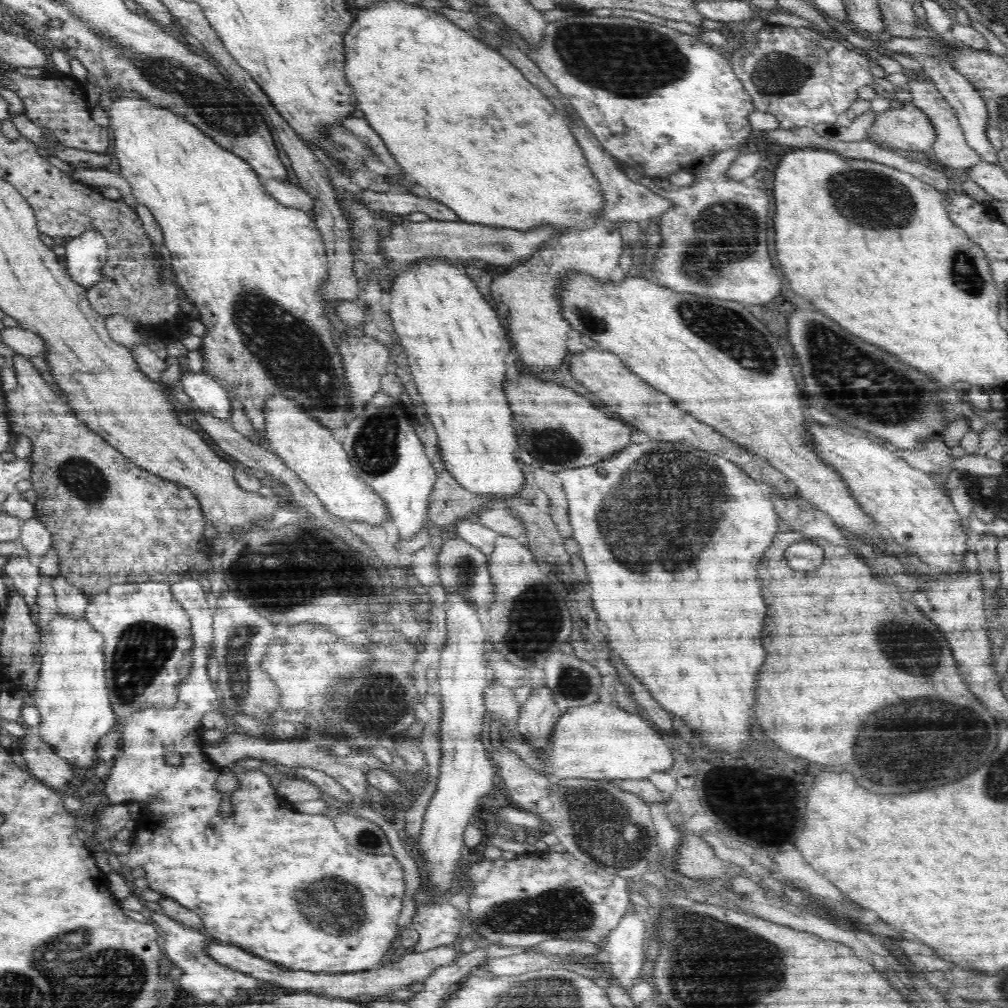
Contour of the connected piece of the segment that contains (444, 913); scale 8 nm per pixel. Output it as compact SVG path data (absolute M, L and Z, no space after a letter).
M450 901L434 906L421 906L418 902L411 922L420 938L413 953L452 945L465 931L465 915Z

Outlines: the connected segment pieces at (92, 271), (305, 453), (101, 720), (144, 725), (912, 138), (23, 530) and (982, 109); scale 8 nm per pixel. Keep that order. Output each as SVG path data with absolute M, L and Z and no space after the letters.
M88 230L68 241L66 246L66 270L74 282L92 287L102 278L106 260L106 239L96 230Z
M276 394L268 396L262 412L264 437L272 452L296 472L328 511L345 522L367 522L372 526L382 526L387 521L383 502L355 475L345 448L334 438L329 427L321 424L302 406L296 406L294 402Z
M59 612L53 616L47 626L42 628L40 633L44 646L33 701L39 712L38 734L42 737L43 742L48 743L56 751L58 756L78 766L88 768L99 762L96 744L117 721L112 712L112 704L108 700L108 690L106 690L106 680L104 680L102 635L86 622L85 616L74 619L68 615L59 615Z
M186 577L178 582L171 584L171 591L175 599L184 608L184 611L190 617L192 627L192 668L186 680L180 680L178 686L178 704L174 708L164 707L164 705L148 705L126 716L122 721L121 742L118 743L118 754L114 756L113 764L110 764L110 775L104 779L105 782L105 797L109 798L112 805L126 804L130 801L144 803L146 812L143 812L143 817L149 814L162 814L168 816L154 816L154 826L150 826L143 822L139 828L133 831L133 843L130 841L130 851L127 855L112 856L115 866L122 865L133 871L136 868L142 868L148 879L148 888L152 888L154 892L159 892L161 896L168 896L172 900L176 900L178 904L184 906L188 910L195 912L202 920L205 933L212 936L215 942L238 946L238 948L250 952L252 955L260 956L268 962L273 962L280 967L288 970L306 970L315 972L316 974L336 975L342 972L360 972L360 970L370 970L381 965L380 960L396 938L396 931L400 929L399 918L404 906L404 894L406 894L406 882L404 882L404 870L396 856L392 855L370 855L364 852L358 852L349 845L335 827L333 818L318 814L304 814L299 810L294 809L284 798L281 798L277 789L272 787L270 779L266 772L262 770L249 770L247 773L235 774L239 777L239 787L233 790L230 801L233 804L234 812L229 818L225 818L220 812L220 804L222 802L222 792L216 789L216 780L223 776L225 771L220 769L216 764L206 756L206 728L202 727L202 716L210 716L210 712L214 710L222 710L222 698L218 686L213 687L213 681L208 678L206 663L209 656L213 652L213 608L208 605L206 595L198 580Z
M905 103L900 108L890 108L876 114L870 127L866 138L880 147L892 148L901 153L914 150L930 152L934 139L936 139L936 130L928 116L924 114L924 111L912 104Z
M36 518L20 522L20 540L29 556L35 561L53 547L50 531Z
M928 57L925 59L923 66L925 77L934 81L936 88L941 92L941 95L948 101L948 104L954 110L956 118L959 120L960 127L964 132L964 137L968 146L973 148L979 155L982 161L990 164L997 162L997 148L992 146L986 134L988 128L988 111L984 99L980 93L974 88L954 67L949 64L949 61L944 61L942 57Z

